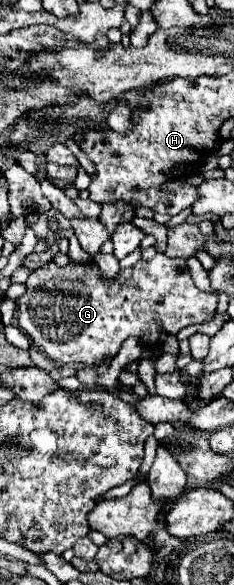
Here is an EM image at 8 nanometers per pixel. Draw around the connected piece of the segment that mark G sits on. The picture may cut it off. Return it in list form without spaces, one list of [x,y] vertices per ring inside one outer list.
[[[157,253],[151,261],[139,261],[139,263],[137,263],[135,267],[131,267],[131,269],[121,269],[119,275],[117,275],[115,279],[111,279],[111,281],[101,279],[101,277],[97,275],[95,265],[67,263],[65,267],[57,267],[57,265],[51,261],[51,263],[45,263],[45,265],[41,265],[41,267],[37,267],[37,269],[29,275],[29,279],[27,279],[25,285],[27,285],[27,293],[25,293],[23,297],[17,299],[17,309],[19,309],[19,313],[17,313],[17,323],[19,323],[19,327],[33,339],[33,343],[35,343],[49,359],[53,359],[53,361],[57,361],[57,363],[75,363],[75,361],[97,363],[97,361],[103,359],[103,357],[115,357],[115,355],[119,353],[119,349],[121,349],[121,343],[123,343],[125,339],[129,339],[129,337],[142,339],[141,342],[147,347],[156,347],[159,345],[160,335],[159,329],[157,329],[157,319],[165,325],[166,332],[177,335],[183,327],[187,327],[187,325],[191,325],[191,323],[205,323],[205,321],[209,321],[209,319],[215,315],[215,309],[217,309],[217,295],[199,291],[199,289],[195,287],[187,263],[185,263],[183,259],[169,259],[169,257],[165,257],[163,253]]]

